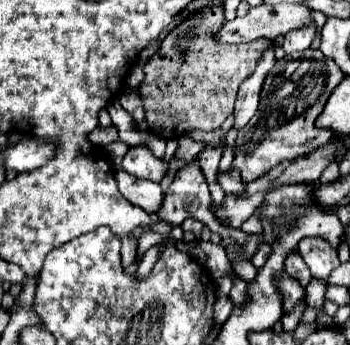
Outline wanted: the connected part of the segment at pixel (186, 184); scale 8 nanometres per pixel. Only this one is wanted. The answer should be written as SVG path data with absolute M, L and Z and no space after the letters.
M193 159L193 161L187 163L181 171L177 171L173 183L169 185L169 189L167 189L167 193L165 193L163 205L161 205L161 209L157 211L157 217L159 217L159 221L167 221L167 223L171 223L171 227L177 227L177 225L181 225L185 219L193 217L193 219L199 219L201 223L205 223L213 233L219 233L221 237L230 236L239 245L245 244L249 234L243 232L240 228L229 229L223 227L221 223L217 223L217 219L215 219L215 215L211 213L209 205L211 205L211 195L209 195L207 181L205 181L205 177L203 177L203 171L199 169L199 161Z

